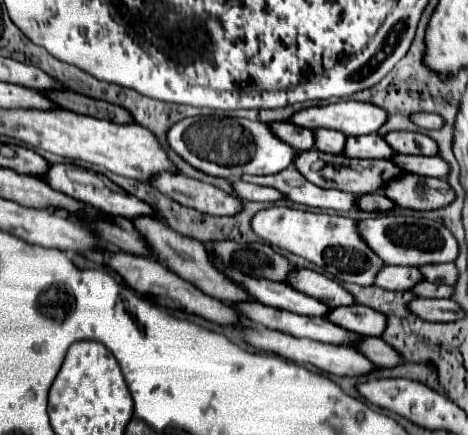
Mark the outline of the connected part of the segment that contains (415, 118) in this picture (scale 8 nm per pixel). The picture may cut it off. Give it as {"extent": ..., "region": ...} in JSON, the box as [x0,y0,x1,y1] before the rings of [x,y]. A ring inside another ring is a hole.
{"extent":[411,113,443,129],"region":[[[411,113],[411,121],[421,129],[439,129],[443,125],[443,119],[433,113]]]}

